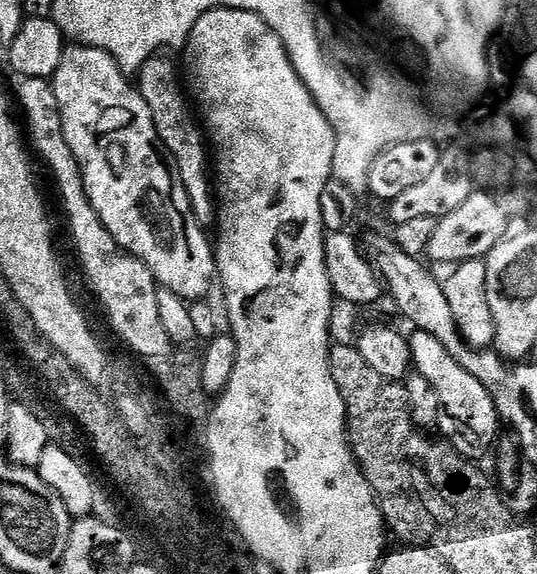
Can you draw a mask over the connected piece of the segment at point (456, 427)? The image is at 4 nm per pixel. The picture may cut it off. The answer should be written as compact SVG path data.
M414 330L412 334L408 340L413 367L416 374L427 377L427 385L431 385L431 389L435 389L435 397L439 397L439 431L445 434L444 442L463 458L481 461L489 450L489 454L494 450L499 439L499 416L491 393L482 383L475 381L475 377L471 377L471 373L467 373L467 369L463 369L463 365L459 365L459 361L455 361L455 357L451 357L451 353L447 353L447 349L443 349L443 345L431 337L431 333Z

